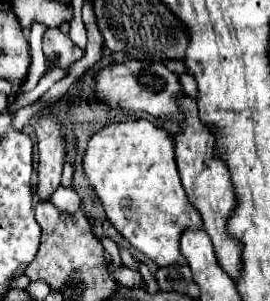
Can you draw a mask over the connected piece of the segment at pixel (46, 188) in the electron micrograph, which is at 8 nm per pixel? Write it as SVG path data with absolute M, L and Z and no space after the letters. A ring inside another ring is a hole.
M42 115L36 121L36 137L38 137L38 199L50 199L52 193L60 187L62 167L64 167L64 141L60 135L60 127L56 119L50 115Z

